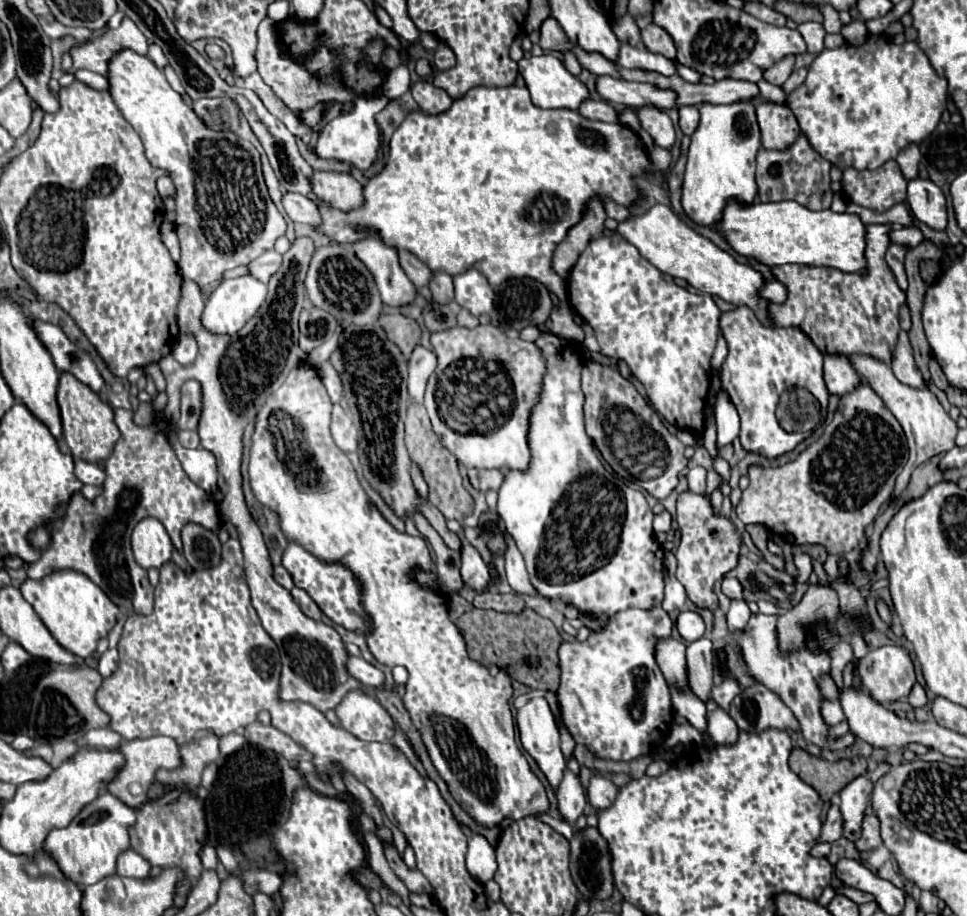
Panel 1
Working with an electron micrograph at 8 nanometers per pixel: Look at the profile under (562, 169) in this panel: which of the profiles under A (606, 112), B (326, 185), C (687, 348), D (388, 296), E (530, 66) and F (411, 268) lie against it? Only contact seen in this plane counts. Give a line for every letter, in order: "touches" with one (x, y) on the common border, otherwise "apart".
A: touches (596, 120)
B: touches (352, 209)
C: touches (568, 295)
D: touches (386, 243)
E: touches (546, 108)
F: touches (417, 258)

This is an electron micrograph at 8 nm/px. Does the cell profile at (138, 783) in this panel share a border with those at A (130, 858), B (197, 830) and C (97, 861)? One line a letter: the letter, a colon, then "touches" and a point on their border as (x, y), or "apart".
A: apart
B: touches (144, 805)
C: touches (121, 800)

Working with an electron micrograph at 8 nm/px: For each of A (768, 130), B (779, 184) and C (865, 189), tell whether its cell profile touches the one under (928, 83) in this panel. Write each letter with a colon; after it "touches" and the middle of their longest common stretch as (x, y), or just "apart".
A: touches (795, 116)
B: touches (815, 149)
C: touches (869, 169)

